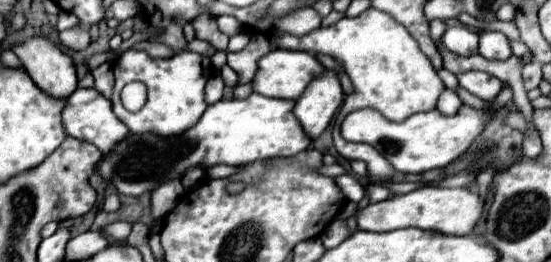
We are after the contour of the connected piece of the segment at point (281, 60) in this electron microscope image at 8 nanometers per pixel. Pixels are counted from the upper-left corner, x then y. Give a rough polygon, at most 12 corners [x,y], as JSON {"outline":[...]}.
{"outline":[[273,49],[259,61],[253,89],[297,101],[325,73],[307,51]]}

